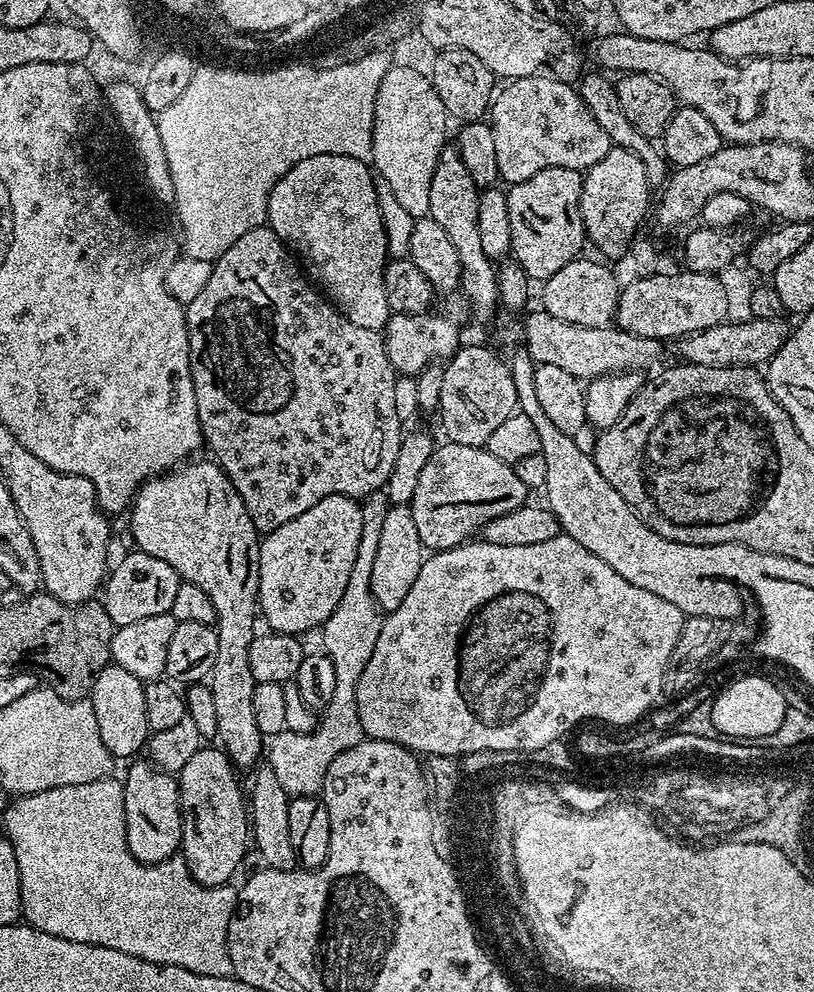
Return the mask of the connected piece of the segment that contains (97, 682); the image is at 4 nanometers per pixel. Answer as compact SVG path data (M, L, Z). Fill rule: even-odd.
M109 663L107 667L95 673L90 685L90 703L98 726L98 738L102 738L102 746L106 746L112 757L132 756L145 747L150 735L142 703L142 681L117 664Z

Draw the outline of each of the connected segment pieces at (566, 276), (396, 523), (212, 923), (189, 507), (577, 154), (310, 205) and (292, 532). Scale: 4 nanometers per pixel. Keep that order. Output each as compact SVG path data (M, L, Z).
M584 259L566 262L558 274L550 274L550 278L543 281L539 307L554 318L562 318L562 322L570 322L574 326L609 327L610 317L615 313L616 303L620 300L621 285L616 284L616 276L607 268L607 263L599 259Z
M393 503L382 518L378 546L374 550L374 562L370 570L370 590L377 609L389 613L400 605L425 559L426 549L416 536L411 507L407 503Z
M92 800L92 816L88 816L88 820L84 820L80 812L76 812L76 820L68 820L64 812L56 812L56 804L44 804L44 808L48 808L48 812L44 812L48 820L40 820L40 828L20 828L16 836L7 837L8 841L13 842L13 840L32 840L32 836L36 836L36 848L28 848L28 844L20 844L20 848L14 848L14 858L18 862L20 875L20 911L27 923L63 940L97 944L110 950L122 950L122 954L134 954L134 958L142 958L151 964L182 966L182 970L190 970L199 976L232 976L232 963L228 957L228 923L232 917L232 910L236 907L237 889L231 883L207 888L204 884L197 884L194 877L188 873L188 867L184 865L183 859L173 858L160 864L143 864L130 854L129 849L124 851L124 856L120 856L116 848L104 848L104 820L96 816L96 800Z
M208 458L195 460L181 463L161 475L145 480L137 488L132 498L130 511L127 513L127 516L129 515L128 524L132 527L132 540L136 543L133 545L139 551L150 554L154 558L162 558L162 562L166 562L180 575L181 581L198 586L198 590L206 594L213 611L216 612L214 621L216 647L210 657L212 669L209 670L208 677L206 677L206 683L214 702L216 736L219 747L229 761L237 769L244 767L247 769L249 765L256 762L251 762L251 760L256 760L259 756L261 759L262 756L262 734L254 722L250 684L246 679L248 676L248 644L254 635L252 616L248 613L250 553L254 548L254 540L252 544L254 529L244 509L242 498L234 491L232 483L229 482L228 476L219 464Z
M537 74L523 76L505 85L501 92L499 89L495 93L490 105L494 151L498 157L500 180L505 185L526 182L526 178L534 178L538 170L547 168L569 168L575 172L590 169L594 162L602 162L602 158L606 158L606 154L613 148L606 130L602 130L602 126L594 122L594 114L590 114L579 91L571 83L555 80L550 74Z
M314 154L310 158L302 158L300 162L290 166L270 190L266 224L299 261L303 271L311 277L315 287L327 297L337 312L354 322L354 326L378 330L387 323L390 309L382 287L386 263L386 233L380 220L377 187L372 186L372 180L374 181L374 176L369 165L358 158L342 154Z
M323 496L318 502L314 502L314 506L310 506L302 514L298 514L298 518L294 518L290 522L286 522L282 526L278 526L272 532L267 533L263 537L264 540L259 541L258 551L254 556L254 596L260 599L260 612L264 615L267 626L273 632L282 632L285 634L301 634L300 632L308 632L311 628L319 629L330 618L330 614L338 606L338 602L342 598L342 594L348 585L348 575L354 566L354 558L358 550L358 542L362 532L362 514L360 513L361 505L357 503L351 496Z

